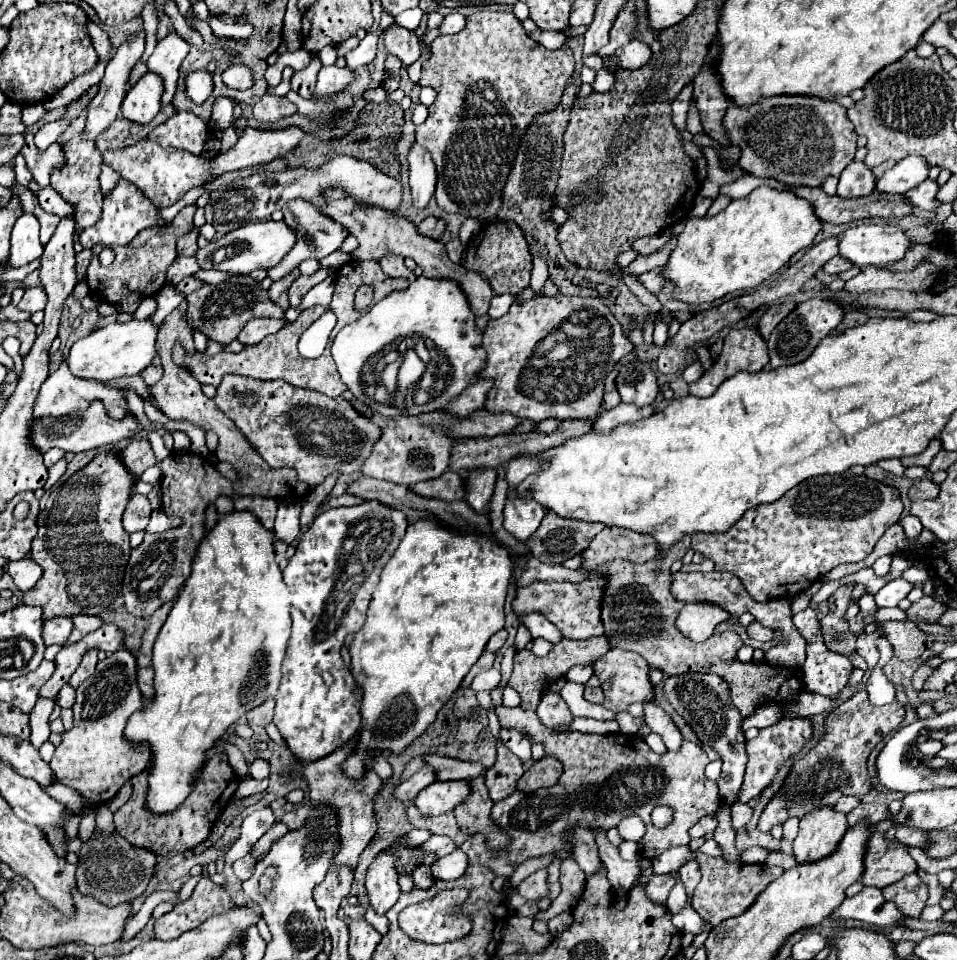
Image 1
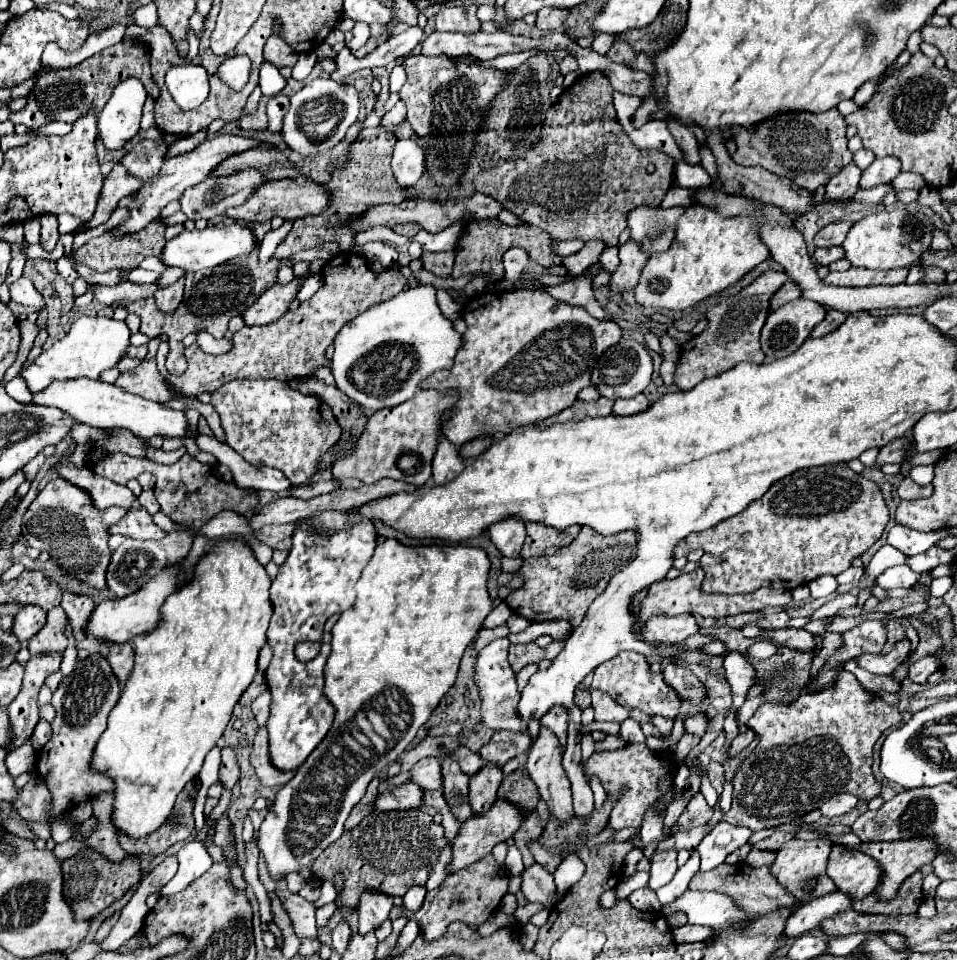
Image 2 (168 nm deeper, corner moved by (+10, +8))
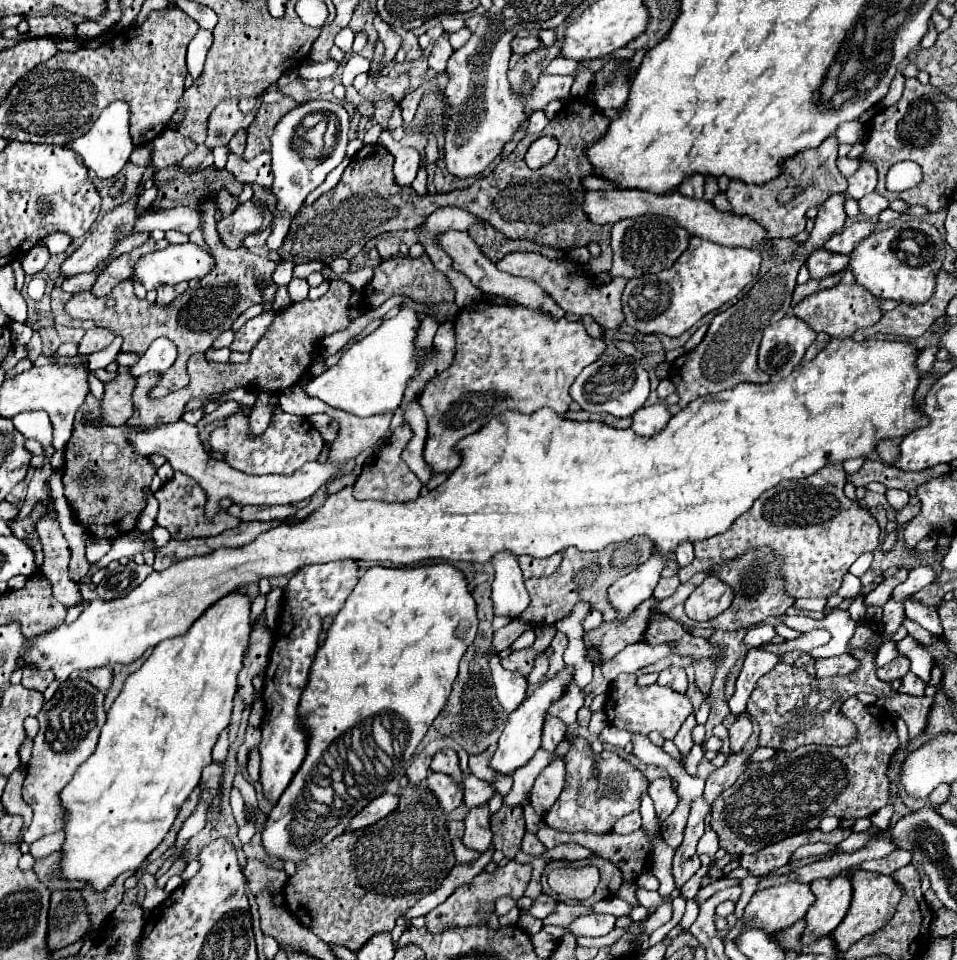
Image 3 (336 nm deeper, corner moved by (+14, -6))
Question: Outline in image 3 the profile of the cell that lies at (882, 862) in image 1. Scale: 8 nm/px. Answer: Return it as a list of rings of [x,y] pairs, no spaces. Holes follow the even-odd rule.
[[[847,876],[833,880],[813,880],[811,890],[815,902],[805,914],[805,926],[809,926],[809,930],[805,930],[805,942],[815,942],[821,938],[821,934],[833,932],[845,918],[845,910],[849,910],[853,896],[853,888]]]

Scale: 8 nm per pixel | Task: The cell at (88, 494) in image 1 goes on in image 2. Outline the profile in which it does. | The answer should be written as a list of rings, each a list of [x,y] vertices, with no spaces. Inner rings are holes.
[[[55,478],[43,486],[27,508],[21,524],[21,536],[27,540],[27,546],[37,548],[39,552],[49,552],[49,556],[57,560],[67,574],[75,576],[87,586],[105,590],[105,572],[113,556],[113,550],[109,548],[109,526],[117,524],[125,512],[125,508],[117,506],[99,510],[93,506],[93,498],[87,490],[71,484],[65,478]]]

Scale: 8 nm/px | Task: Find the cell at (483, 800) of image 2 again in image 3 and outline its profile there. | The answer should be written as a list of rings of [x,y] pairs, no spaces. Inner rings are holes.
[[[479,806],[473,808],[469,812],[469,816],[465,818],[465,836],[463,836],[463,844],[465,848],[477,850],[477,852],[485,852],[491,846],[491,828],[489,828],[489,808],[487,806]]]

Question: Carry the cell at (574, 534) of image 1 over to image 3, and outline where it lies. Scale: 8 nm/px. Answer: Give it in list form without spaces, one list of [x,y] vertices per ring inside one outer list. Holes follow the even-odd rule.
[[[553,554],[551,558],[545,558],[545,560],[537,560],[537,558],[531,558],[531,556],[521,556],[519,558],[523,578],[549,576],[549,574],[553,574],[557,570],[559,564],[561,564],[561,554]]]

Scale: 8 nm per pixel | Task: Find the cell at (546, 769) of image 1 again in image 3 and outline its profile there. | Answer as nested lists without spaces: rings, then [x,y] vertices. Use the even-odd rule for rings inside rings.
[[[503,806],[497,814],[491,816],[491,830],[495,850],[501,850],[507,860],[513,860],[521,848],[521,840],[525,834],[523,808]]]

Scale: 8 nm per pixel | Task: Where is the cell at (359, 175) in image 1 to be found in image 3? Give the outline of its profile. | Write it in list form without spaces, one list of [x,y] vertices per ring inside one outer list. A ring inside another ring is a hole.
[[[175,206],[169,210],[155,210],[155,212],[145,212],[133,226],[133,234],[141,232],[153,232],[153,230],[177,230],[183,234],[191,234],[193,230],[199,228],[199,218],[201,212],[197,208],[187,208],[187,206]]]

